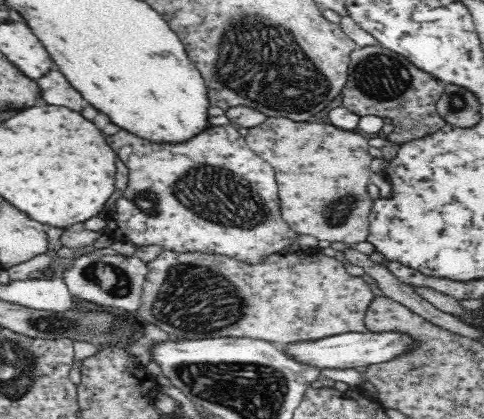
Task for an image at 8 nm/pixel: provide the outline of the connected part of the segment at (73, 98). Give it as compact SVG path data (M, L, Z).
M48 71L40 79L36 79L36 83L40 87L42 99L50 105L64 105L74 111L80 111L86 105L82 95L64 79L60 71Z

